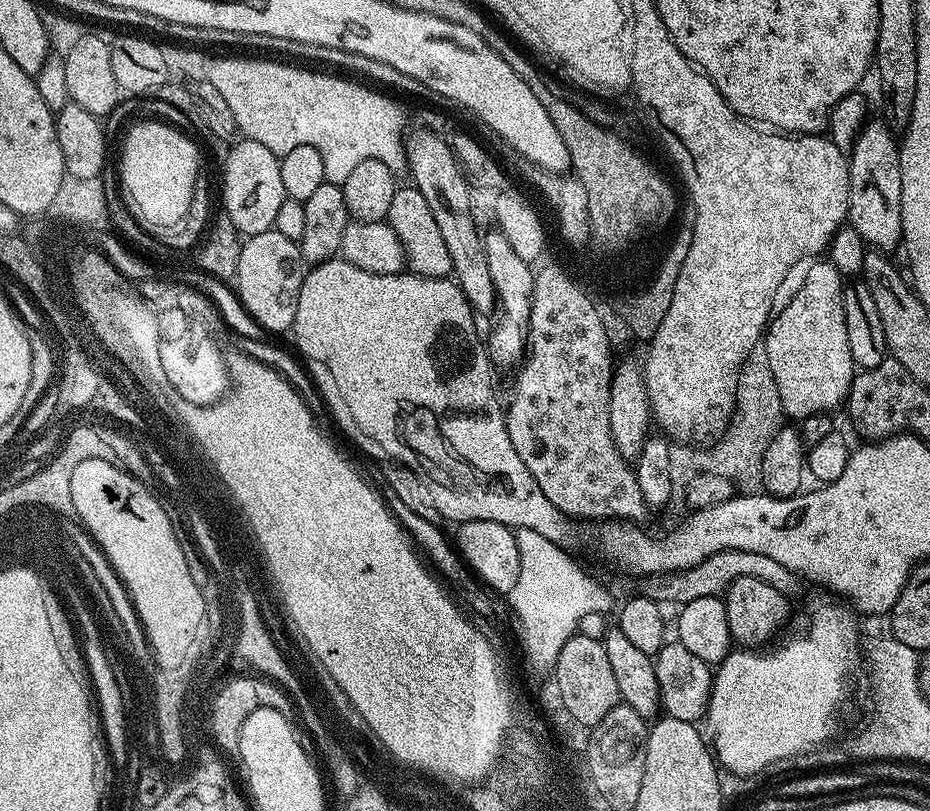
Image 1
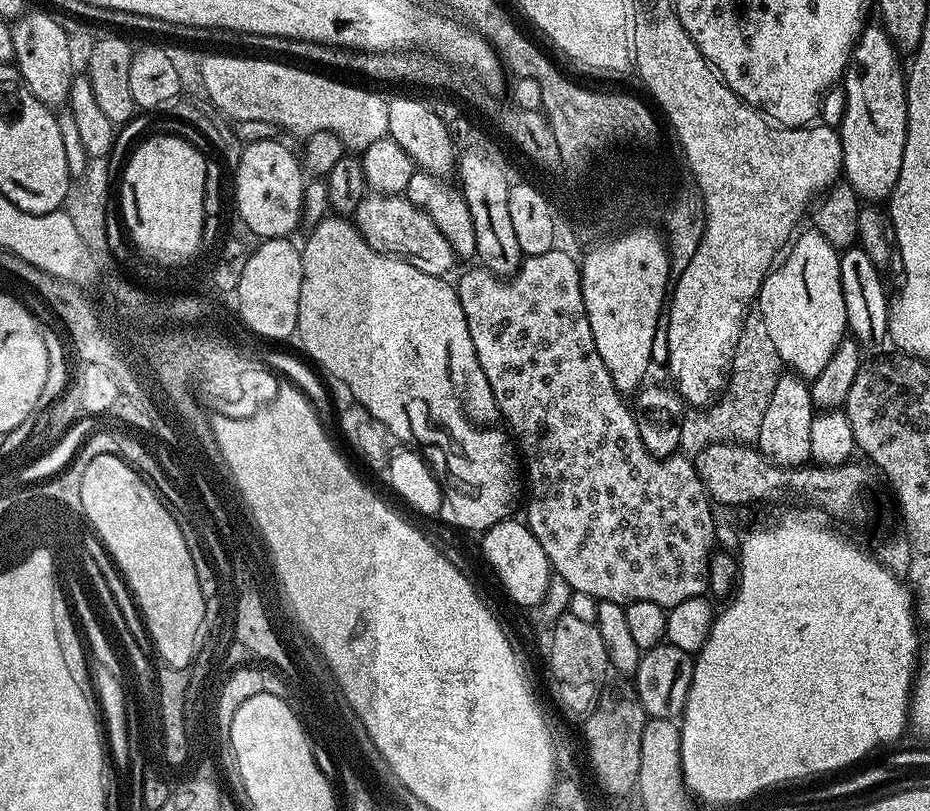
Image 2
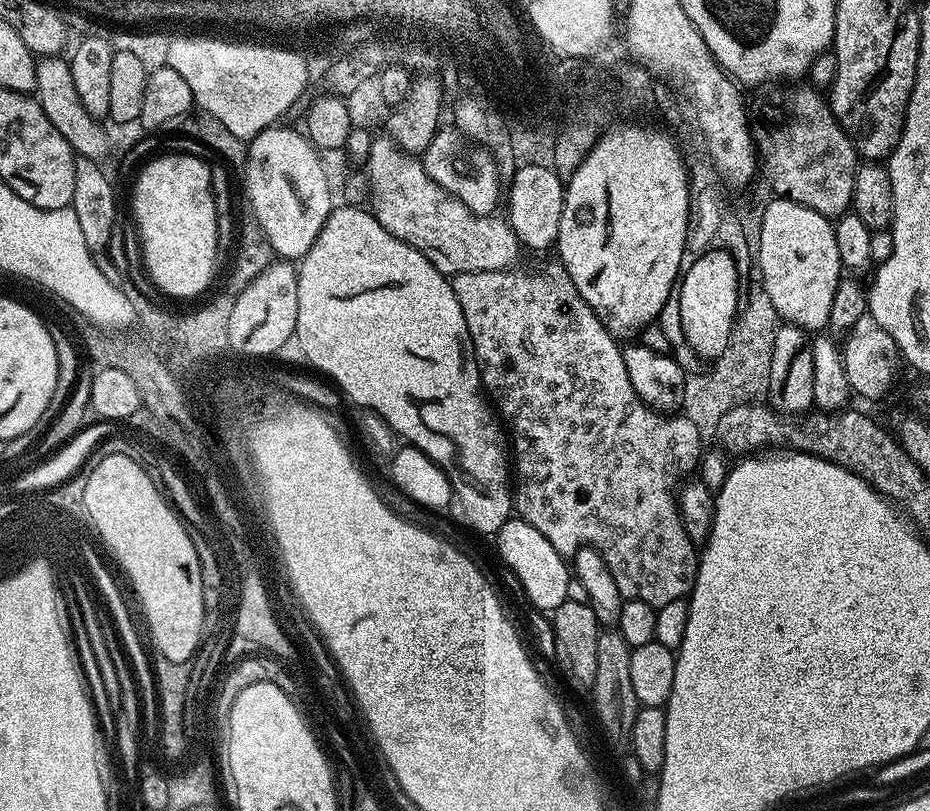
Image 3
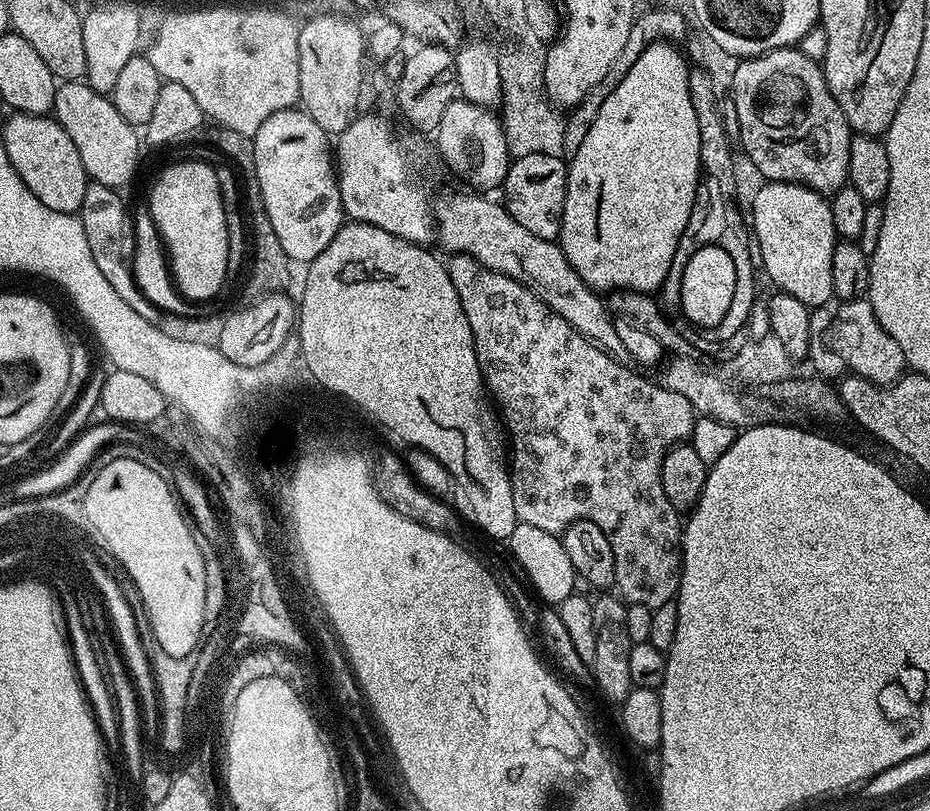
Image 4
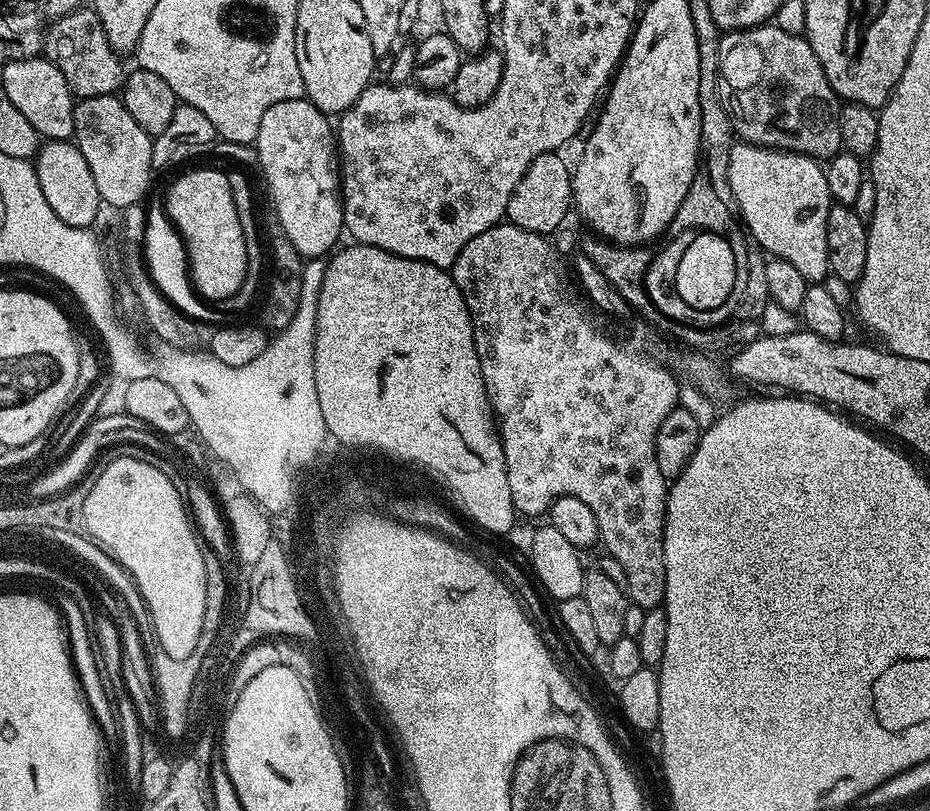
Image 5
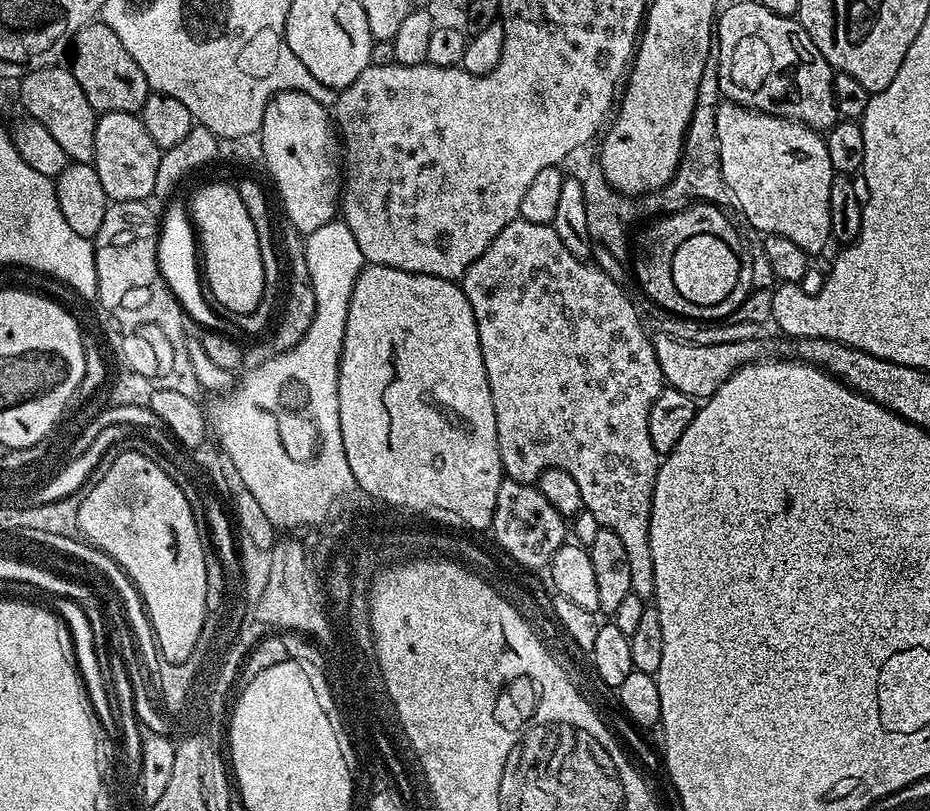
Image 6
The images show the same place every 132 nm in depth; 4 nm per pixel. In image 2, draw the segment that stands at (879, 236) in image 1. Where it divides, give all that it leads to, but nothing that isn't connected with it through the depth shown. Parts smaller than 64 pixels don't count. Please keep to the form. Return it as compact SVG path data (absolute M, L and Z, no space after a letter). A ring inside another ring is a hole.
M865 27L852 48L848 71L842 77L842 87L846 94L846 110L838 126L844 159L843 179L864 202L884 202L891 197L894 186L898 182L898 174L902 170L902 154L906 150L906 130L908 129L906 68L905 65L900 65L901 53L888 37L888 33L883 27L875 27Z

